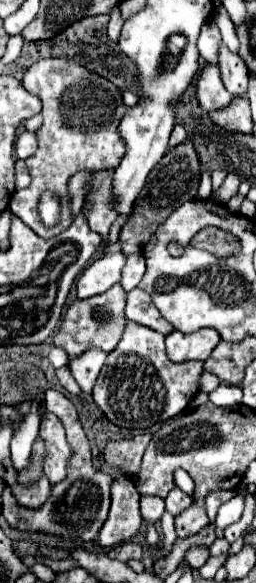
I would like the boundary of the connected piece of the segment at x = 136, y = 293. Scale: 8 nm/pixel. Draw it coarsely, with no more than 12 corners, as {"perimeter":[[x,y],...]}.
{"perimeter":[[141,289],[127,293],[129,321],[169,335],[173,327],[161,317]]}

